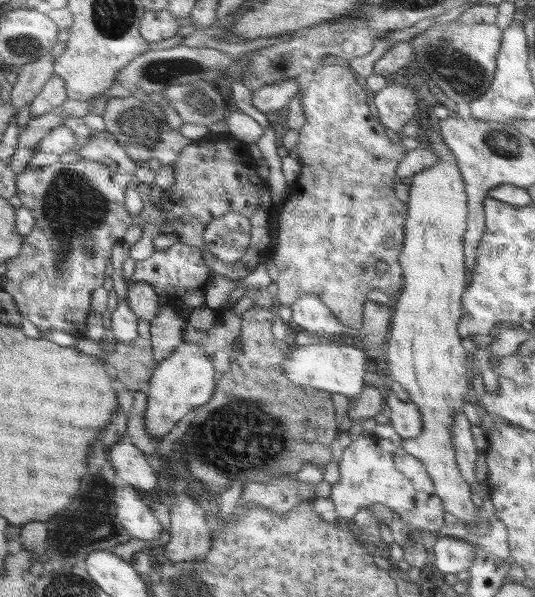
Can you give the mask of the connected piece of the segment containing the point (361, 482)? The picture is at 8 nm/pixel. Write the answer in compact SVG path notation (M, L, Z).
M361 434L343 451L338 467L340 480L332 484L329 498L341 520L353 518L360 509L378 502L422 530L439 530L444 525L446 510L425 465L392 442L377 443L370 435Z

